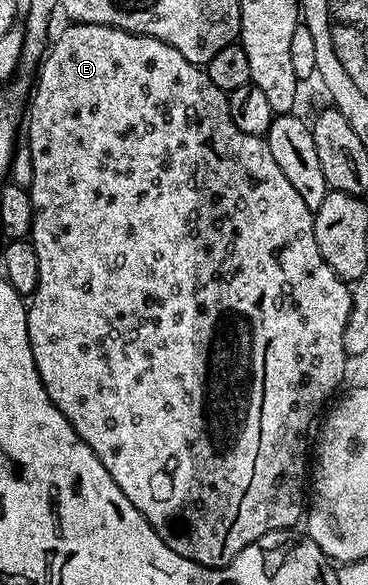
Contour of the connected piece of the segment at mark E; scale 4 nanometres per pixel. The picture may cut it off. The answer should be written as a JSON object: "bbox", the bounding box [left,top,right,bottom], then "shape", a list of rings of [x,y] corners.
{"bbox":[26,23,351,568],"shape":[[[67,23],[67,28],[53,37],[48,51],[42,57],[41,65],[36,73],[36,83],[29,97],[30,104],[30,172],[34,177],[28,183],[30,201],[34,207],[32,218],[32,230],[29,239],[32,241],[39,262],[38,286],[29,297],[26,309],[26,321],[28,322],[28,338],[32,358],[36,362],[36,370],[42,379],[44,390],[48,390],[48,398],[58,407],[60,414],[68,418],[72,430],[83,440],[100,458],[104,470],[112,474],[112,482],[124,490],[124,498],[140,510],[142,517],[156,530],[165,544],[176,554],[188,558],[192,562],[202,564],[206,568],[223,568],[230,564],[244,546],[264,538],[269,532],[284,532],[295,527],[294,524],[303,519],[304,509],[308,504],[308,469],[312,464],[312,429],[319,419],[320,413],[327,407],[326,399],[337,390],[346,376],[346,363],[348,357],[344,350],[344,326],[348,322],[350,313],[351,285],[342,280],[320,258],[320,246],[316,246],[316,234],[314,233],[314,212],[308,206],[304,206],[300,194],[288,183],[288,178],[276,166],[276,158],[272,158],[272,150],[268,150],[265,139],[252,134],[244,134],[244,130],[236,130],[236,122],[232,122],[232,114],[228,114],[227,93],[212,86],[212,78],[199,65],[188,62],[180,50],[172,50],[168,42],[160,42],[151,36],[132,34],[128,30],[120,30],[103,24],[76,24]]]}

